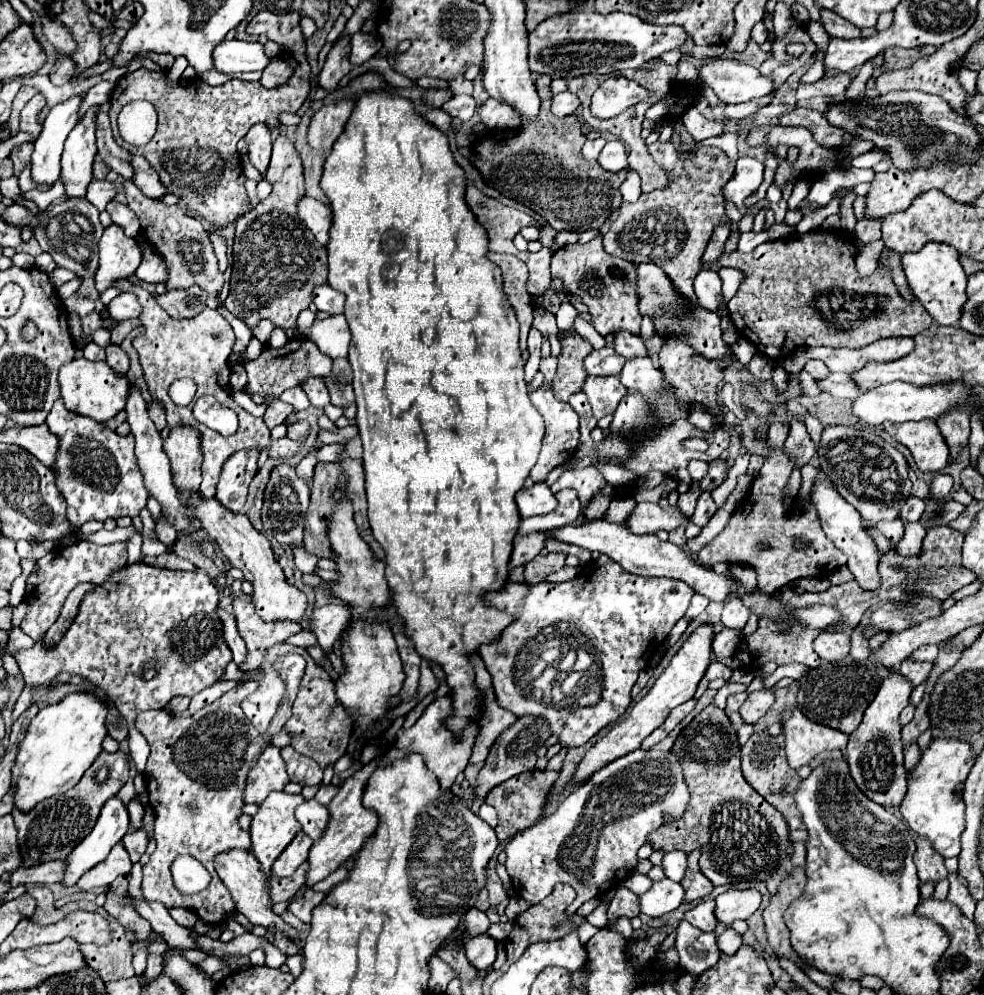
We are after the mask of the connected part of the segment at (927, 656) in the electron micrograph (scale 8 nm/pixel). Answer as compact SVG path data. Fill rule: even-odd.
M923 645L911 655L911 659L913 661L933 661L935 653L939 653L939 645Z

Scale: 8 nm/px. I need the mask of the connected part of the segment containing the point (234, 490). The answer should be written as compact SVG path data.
M249 449L245 459L237 459L237 453L233 453L221 471L219 483L217 483L217 499L231 511L241 511L247 499L247 487L251 479L257 473L257 459L259 449Z

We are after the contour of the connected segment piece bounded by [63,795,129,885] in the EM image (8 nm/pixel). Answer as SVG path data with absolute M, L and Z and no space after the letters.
M115 795L105 801L93 831L67 857L67 871L63 883L65 885L77 883L87 869L95 867L111 853L111 849L123 839L127 831L129 831L127 807Z

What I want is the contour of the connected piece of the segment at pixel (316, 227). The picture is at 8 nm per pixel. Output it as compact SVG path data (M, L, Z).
M303 195L299 199L299 205L297 205L297 215L307 225L307 229L311 229L315 239L321 245L325 245L327 239L329 239L327 231L329 231L329 225L331 225L331 209L329 209L329 205Z

